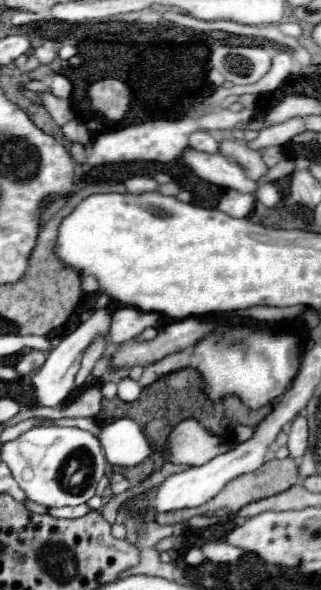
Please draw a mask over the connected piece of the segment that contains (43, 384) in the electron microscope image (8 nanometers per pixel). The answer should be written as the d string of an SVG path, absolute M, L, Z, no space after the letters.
M101 307L87 321L83 321L79 329L75 329L71 335L61 339L61 343L47 355L47 361L43 363L43 367L37 369L33 373L33 377L31 377L31 383L35 387L37 405L41 405L41 407L57 407L57 405L61 405L67 399L67 395L73 389L73 379L75 379L75 375L79 371L79 363L81 363L81 357L83 357L85 349L99 335L107 335L109 333L109 325L111 325L111 311L107 307Z

